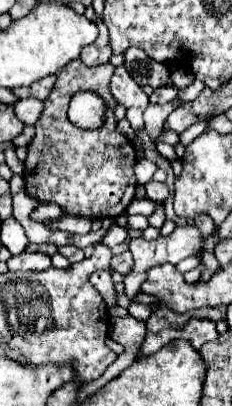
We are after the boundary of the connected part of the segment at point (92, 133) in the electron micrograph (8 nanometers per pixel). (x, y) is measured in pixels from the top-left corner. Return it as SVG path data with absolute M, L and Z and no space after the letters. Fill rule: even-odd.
M79 58L69 62L61 74L57 74L55 88L45 100L45 110L35 124L37 134L29 144L29 154L25 158L23 178L27 182L27 194L37 202L59 204L65 216L81 218L115 218L123 214L135 196L135 150L133 144L115 130L115 100L109 94L109 78L115 66L85 66ZM77 92L93 92L105 98L105 120L101 128L83 130L69 122L67 108Z

